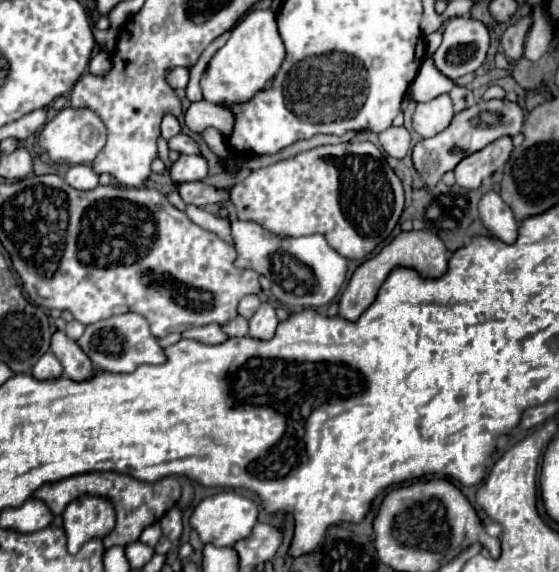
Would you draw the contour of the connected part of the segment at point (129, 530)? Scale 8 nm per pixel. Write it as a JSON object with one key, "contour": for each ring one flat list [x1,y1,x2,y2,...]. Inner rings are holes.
{"contour":[[88,472,88,474,70,476,66,480,58,480,54,484,46,484,34,492,34,498,46,502,46,506,54,514,62,514,64,508,68,506,68,502,72,502,74,498,78,498,82,494,96,494,96,496,104,496,104,498,112,500,118,520,116,520,116,528,104,538,104,546,110,548,110,546,126,546,128,542,138,540,140,532,146,526,158,522,162,518,162,514,166,510,170,510,170,504,174,506,180,500,182,486,180,486,178,478,164,478,164,480,150,484,150,482,140,482,136,478,130,478,128,474,118,474,118,472]]}

